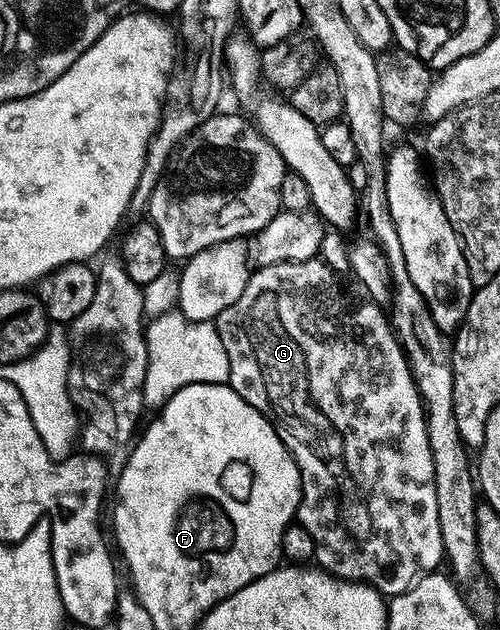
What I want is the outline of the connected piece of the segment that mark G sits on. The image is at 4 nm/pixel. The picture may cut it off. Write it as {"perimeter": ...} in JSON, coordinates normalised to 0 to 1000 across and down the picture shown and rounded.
{"perimeter":[[[634,408],[618,410],[606,416],[552,416],[542,422],[518,422],[502,433],[500,443],[492,448],[488,463],[480,463],[480,473],[468,483],[456,483],[448,495],[440,495],[428,506],[426,514],[440,527],[440,540],[448,544],[448,559],[456,559],[456,584],[460,586],[460,605],[456,608],[462,619],[470,619],[480,632],[490,635],[496,644],[518,651],[526,660],[544,671],[546,683],[556,689],[558,698],[572,708],[574,716],[586,724],[592,744],[604,751],[604,790],[592,798],[592,822],[616,844],[624,844],[628,859],[628,886],[634,897],[650,905],[654,911],[666,911],[672,917],[694,917],[700,924],[730,924],[734,930],[748,932],[766,946],[786,946],[808,940],[826,924],[834,924],[848,911],[874,906],[876,897],[886,897],[888,875],[884,870],[884,846],[880,844],[880,813],[872,806],[872,768],[868,767],[868,732],[864,730],[864,711],[856,698],[852,684],[852,652],[844,643],[844,632],[836,625],[836,611],[828,608],[828,595],[820,584],[820,576],[812,571],[812,560],[804,556],[804,548],[788,530],[788,519],[780,514],[774,494],[754,479],[726,476],[718,486],[706,486],[700,473],[688,462],[676,460],[676,448],[668,443],[668,435],[650,422],[636,416]]]}

